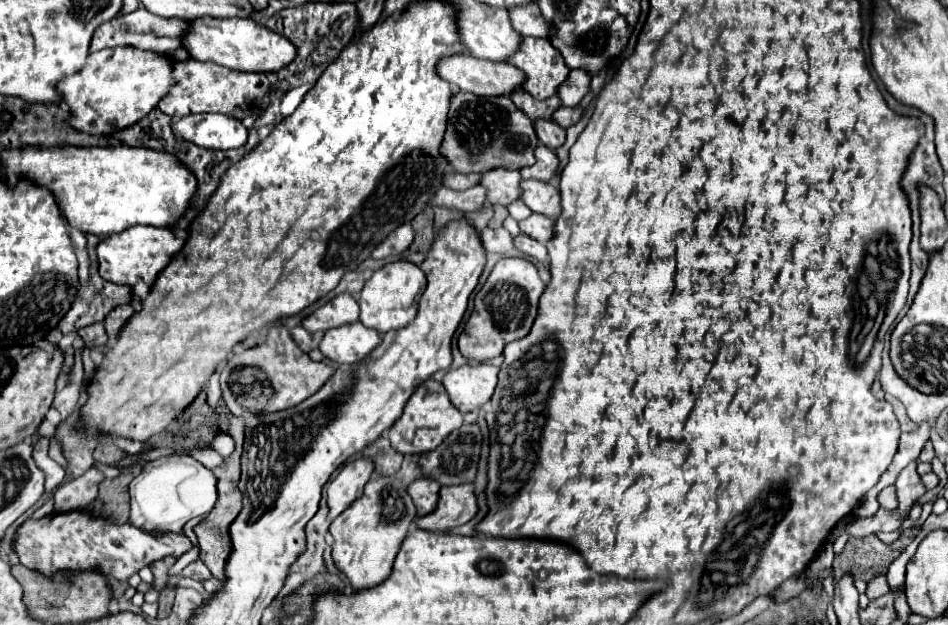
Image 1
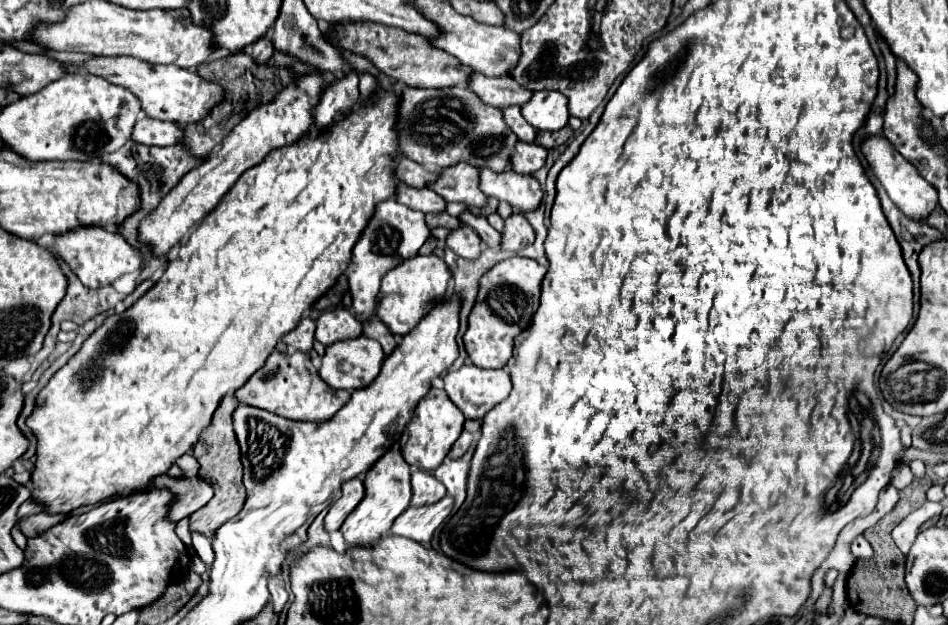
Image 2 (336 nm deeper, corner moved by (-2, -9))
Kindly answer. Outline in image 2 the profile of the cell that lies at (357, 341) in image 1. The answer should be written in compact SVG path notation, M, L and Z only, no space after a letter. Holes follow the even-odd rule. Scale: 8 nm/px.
M367 336L335 342L335 344L327 346L327 350L321 358L323 362L319 368L319 376L335 390L359 390L359 388L369 386L373 382L373 378L377 378L383 358L385 358L385 354L381 350L381 344Z

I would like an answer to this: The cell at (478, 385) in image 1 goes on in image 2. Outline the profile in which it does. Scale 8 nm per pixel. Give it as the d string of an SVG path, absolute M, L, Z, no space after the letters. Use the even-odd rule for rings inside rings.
M461 366L457 372L445 374L445 392L465 418L481 420L499 400L511 392L507 368L481 370L477 366Z

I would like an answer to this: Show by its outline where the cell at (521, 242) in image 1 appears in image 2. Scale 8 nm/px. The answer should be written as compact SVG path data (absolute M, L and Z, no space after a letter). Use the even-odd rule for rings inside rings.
M463 210L463 212L459 214L459 220L461 220L463 224L471 226L471 228L479 234L479 238L481 238L489 248L497 250L501 234L499 234L499 232L497 232L497 230L483 218L483 216L475 216L475 214L471 214L469 210Z

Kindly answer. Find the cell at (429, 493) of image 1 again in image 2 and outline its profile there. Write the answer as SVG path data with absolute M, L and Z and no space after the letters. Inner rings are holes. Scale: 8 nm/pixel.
M413 470L411 488L413 488L411 506L435 504L437 500L445 496L445 486L435 476L431 476L429 472L421 472L421 470Z

